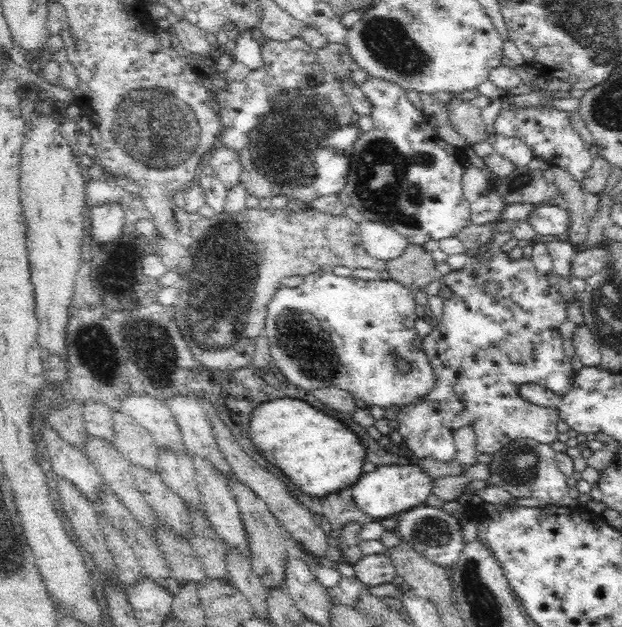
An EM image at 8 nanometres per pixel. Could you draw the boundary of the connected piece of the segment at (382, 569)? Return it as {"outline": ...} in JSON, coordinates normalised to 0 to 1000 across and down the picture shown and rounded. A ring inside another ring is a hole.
{"outline":[[[616,884],[588,885],[568,901],[571,919],[592,936],[630,930],[638,911],[627,888]]]}

